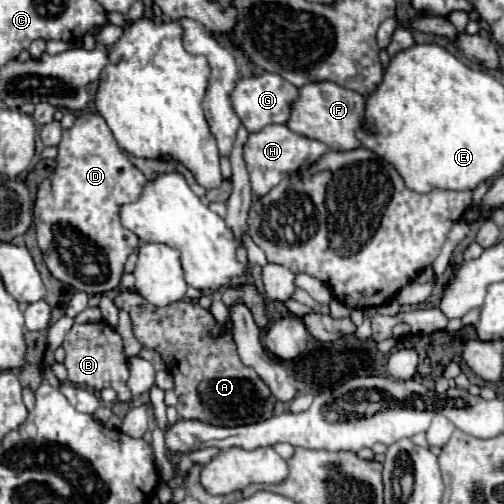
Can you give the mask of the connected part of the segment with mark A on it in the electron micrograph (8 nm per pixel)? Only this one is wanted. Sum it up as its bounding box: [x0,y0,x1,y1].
[114,292,274,426]

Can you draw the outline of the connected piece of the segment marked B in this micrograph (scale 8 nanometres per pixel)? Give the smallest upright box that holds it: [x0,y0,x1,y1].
[62,320,132,402]

